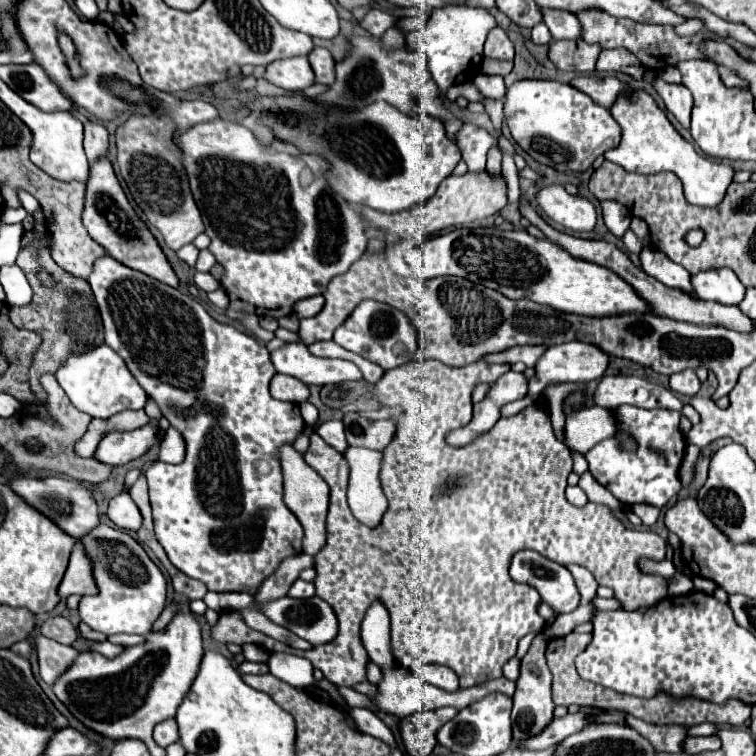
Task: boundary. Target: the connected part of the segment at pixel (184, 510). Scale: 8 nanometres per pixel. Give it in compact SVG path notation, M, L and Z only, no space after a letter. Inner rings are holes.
M103 256L93 264L93 272L89 276L89 284L93 288L97 306L99 306L99 314L103 320L103 328L105 328L105 344L111 346L127 364L129 372L133 374L133 378L143 386L143 390L147 392L147 396L159 406L161 414L169 420L169 424L183 436L185 446L187 446L187 456L180 464L167 464L163 462L154 462L145 472L148 484L148 493L151 508L153 508L153 524L155 524L155 538L157 542L165 548L171 564L175 568L179 568L183 574L197 578L201 582L207 584L209 590L215 592L251 592L255 594L259 590L259 586L263 584L265 578L269 578L277 566L283 562L283 558L287 556L295 556L301 552L301 538L303 538L303 528L299 524L299 520L295 518L295 514L291 514L291 510L285 506L283 502L283 478L281 478L281 464L279 464L279 446L283 444L293 444L295 438L299 436L299 432L303 430L305 422L299 414L299 406L293 402L281 402L275 400L269 394L269 382L271 378L277 374L273 364L271 364L271 356L269 350L257 342L257 338L229 326L229 324L221 324L215 318L211 318L205 308L193 300L191 296L179 292L177 288L171 288L151 276L145 276L137 270L131 270L127 266L123 266L121 262L117 262L111 256Z

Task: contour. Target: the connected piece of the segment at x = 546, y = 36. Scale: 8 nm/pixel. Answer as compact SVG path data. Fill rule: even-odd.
M537 24L533 30L531 30L531 40L535 44L549 44L551 42L551 34L549 30L543 26L543 24Z

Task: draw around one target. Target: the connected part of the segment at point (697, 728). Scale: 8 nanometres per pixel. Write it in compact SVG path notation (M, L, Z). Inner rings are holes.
M709 722L692 726L688 729L688 736L711 736L717 733L717 726Z

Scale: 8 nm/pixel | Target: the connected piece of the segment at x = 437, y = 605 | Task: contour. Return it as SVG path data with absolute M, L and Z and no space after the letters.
M425 360L425 362L407 362L403 366L397 366L393 370L387 370L385 376L381 378L381 382L375 386L375 398L381 402L381 406L409 406L407 408L407 414L397 418L397 424L399 424L399 430L395 434L395 438L391 440L391 444L383 450L383 464L381 464L380 470L380 483L387 500L389 500L389 508L381 520L381 524L377 528L367 528L363 526L361 522L357 522L353 518L353 514L349 512L349 506L347 503L347 486L349 481L349 465L347 460L343 458L343 454L339 454L337 450L333 450L317 432L311 434L311 444L307 448L307 452L303 454L303 460L329 484L329 512L327 512L327 542L325 542L325 548L321 548L317 554L315 554L315 588L317 588L317 594L329 602L333 606L335 612L339 612L339 634L333 638L333 648L331 648L331 642L329 644L323 644L323 646L313 646L311 650L307 652L301 652L299 656L303 658L309 658L309 662L313 664L313 668L319 668L323 672L323 676L337 684L337 686L353 686L357 682L367 681L366 667L369 661L367 651L363 644L361 644L361 634L359 634L359 626L361 626L361 620L365 616L367 608L375 602L375 600L381 600L387 610L389 610L389 618L391 618L391 652L393 652L393 658L397 660L399 666L413 666L413 664L443 664L443 666L449 666L457 676L459 676L459 682L461 682L461 688L469 688L469 686L475 686L475 684L483 684L487 680L493 680L493 678L501 678L501 668L503 664L515 656L515 648L517 648L517 642L533 632L533 630L539 630L545 620L537 614L537 606L541 604L541 596L535 588L527 586L527 584L517 584L511 580L509 576L509 562L511 562L511 554L515 554L517 550L521 548L531 548L531 550L537 550L539 554L543 554L545 558L557 562L557 564L579 564L579 566L585 566L587 570L591 570L591 574L595 576L595 580L599 582L599 586L607 586L615 592L615 600L619 600L621 608L623 610L633 610L633 608L639 608L639 606L651 606L655 602L659 602L661 598L667 596L667 584L665 584L665 578L659 578L659 576L647 576L643 574L639 568L637 568L637 558L639 556L649 556L653 560L663 560L665 558L665 552L667 552L667 542L657 536L657 534L651 534L651 532L645 532L645 530L631 530L627 528L621 520L617 520L611 512L609 506L605 504L595 504L595 502L589 502L585 506L573 506L567 502L565 498L565 486L567 486L567 476L571 474L573 470L573 456L571 452L565 452L567 446L561 444L557 438L555 438L555 432L551 428L551 418L549 418L549 412L545 408L539 408L539 406L529 406L525 408L523 412L519 412L517 416L511 416L511 418L501 418L497 422L497 428L491 428L489 432L477 436L473 442L465 444L465 446L449 446L445 442L445 436L449 434L449 430L455 430L455 428L461 428L465 424L469 424L471 420L471 413L473 413L473 404L471 402L471 392L477 384L481 382L487 382L491 384L493 378L495 378L495 370L509 370L511 366L509 364L487 364L487 362L475 362L475 364L469 364L469 366L463 366L463 368L453 368L453 366L447 366L443 362L437 362L437 360Z

